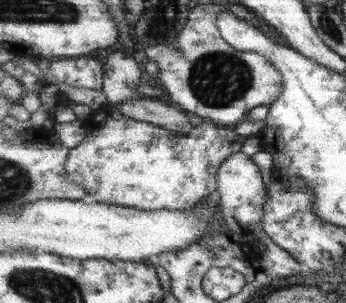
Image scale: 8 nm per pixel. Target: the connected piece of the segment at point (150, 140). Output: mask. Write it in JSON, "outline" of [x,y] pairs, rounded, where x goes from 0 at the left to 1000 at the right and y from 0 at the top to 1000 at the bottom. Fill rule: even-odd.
{"outline":[[[303,353],[263,370],[243,413],[251,422],[251,452],[199,508],[194,587],[205,601],[223,601],[277,667],[405,693],[526,693],[624,640],[636,551],[665,508],[699,502],[711,469],[711,455],[688,446],[671,416],[647,419],[590,396],[549,442],[526,442],[497,436],[480,419],[370,389],[341,356]]]}

